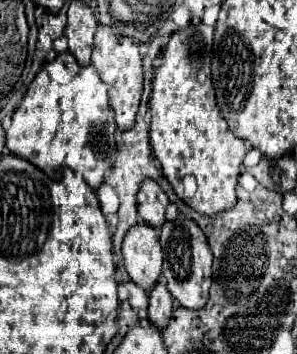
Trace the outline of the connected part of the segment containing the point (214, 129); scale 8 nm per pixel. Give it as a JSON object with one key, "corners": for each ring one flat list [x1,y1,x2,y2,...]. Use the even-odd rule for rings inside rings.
{"corners":[[203,23,195,27,189,25,187,29,173,33,161,53,163,63,155,69,153,93,149,101,151,151,161,161,163,175,171,183,175,195,191,209,207,217,229,211,237,203,235,187,247,153,245,141,233,137,225,121,221,121,221,113,217,113,209,69,211,45,213,27],[185,175,193,175,197,179,193,198,184,196,181,180]]}

